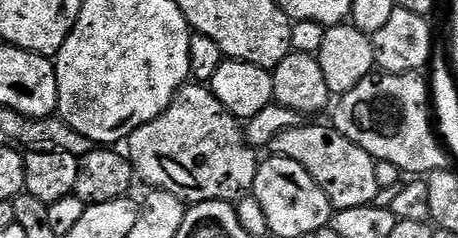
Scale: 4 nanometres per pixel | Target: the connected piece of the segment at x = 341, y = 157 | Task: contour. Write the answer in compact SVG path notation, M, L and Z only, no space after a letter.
M332 124L325 125L293 125L273 137L269 145L270 154L295 159L319 187L323 187L323 195L333 204L334 210L350 209L372 205L378 200L377 193L382 192L379 175L375 175L377 162L363 147L351 143L347 135L343 135Z

